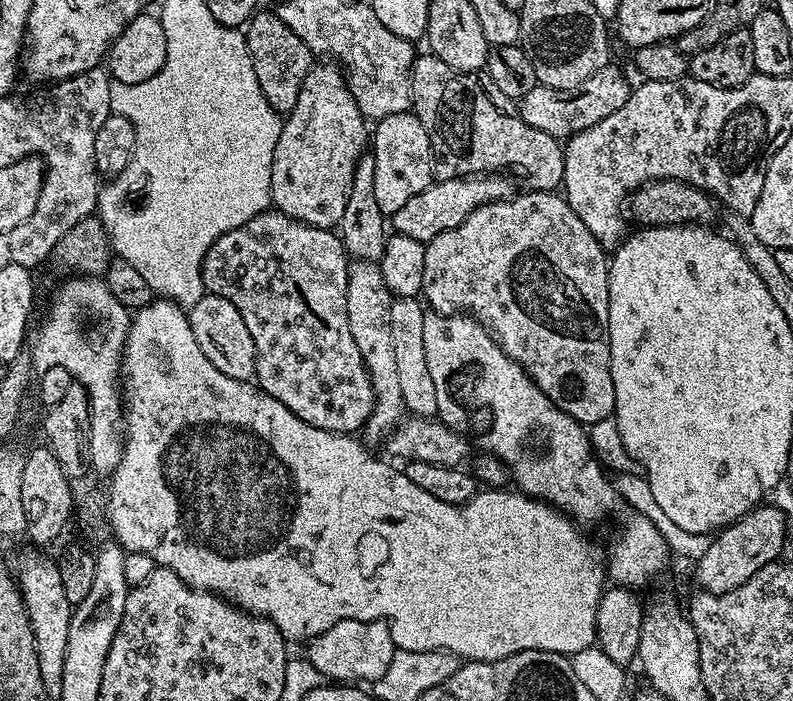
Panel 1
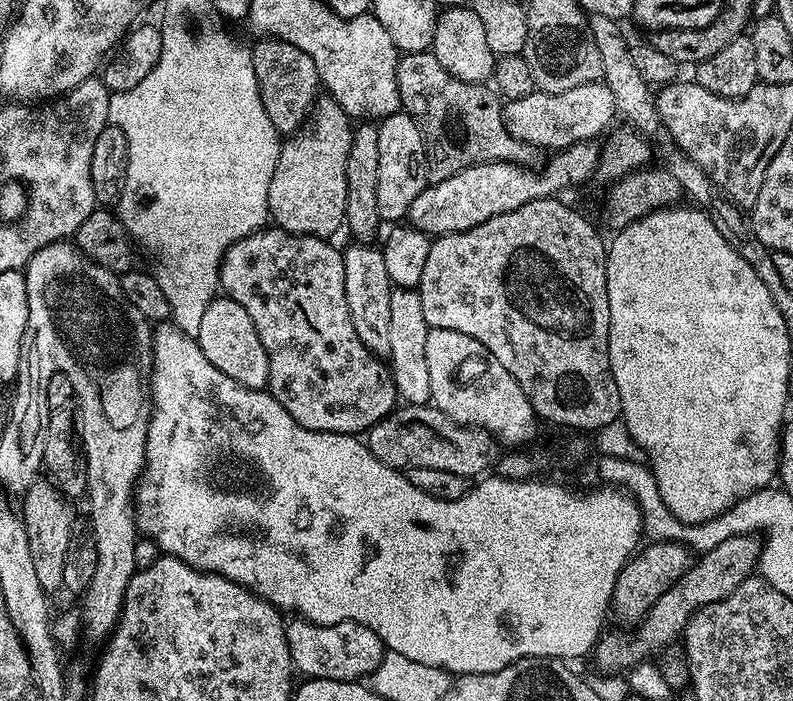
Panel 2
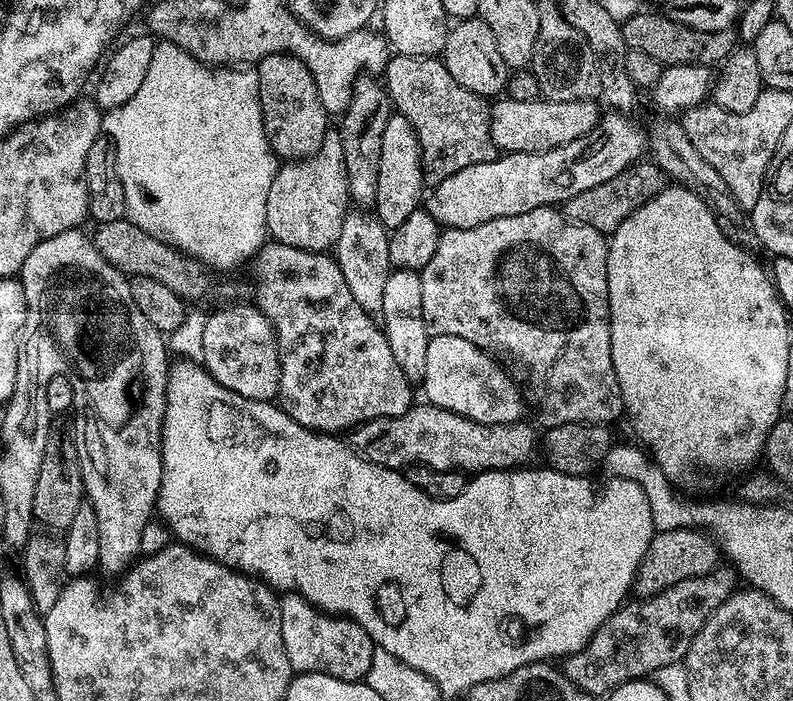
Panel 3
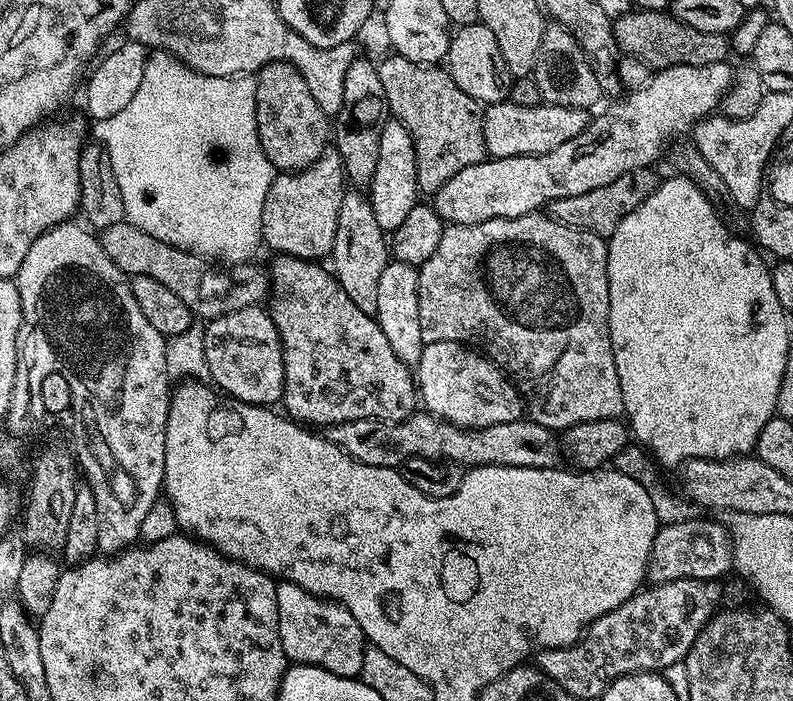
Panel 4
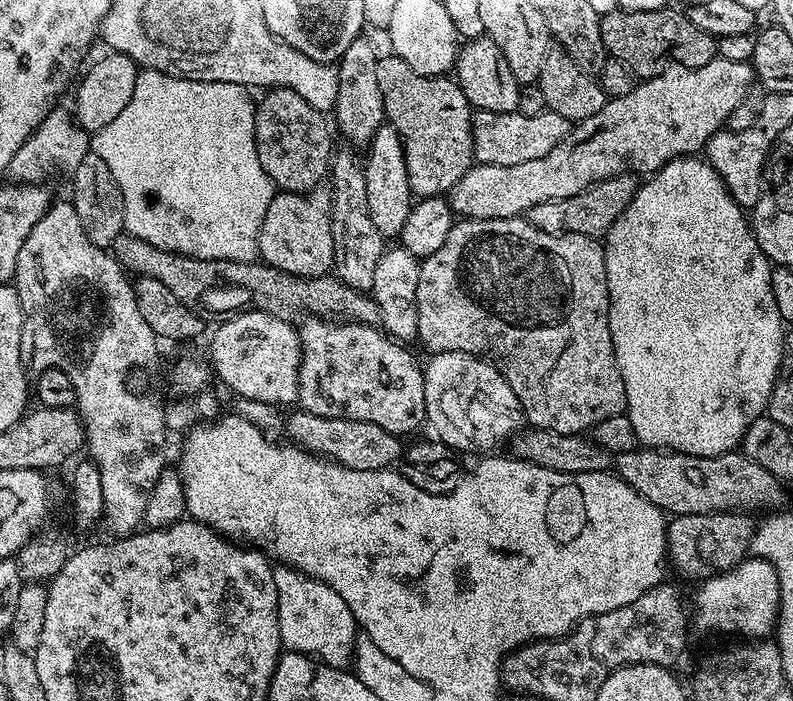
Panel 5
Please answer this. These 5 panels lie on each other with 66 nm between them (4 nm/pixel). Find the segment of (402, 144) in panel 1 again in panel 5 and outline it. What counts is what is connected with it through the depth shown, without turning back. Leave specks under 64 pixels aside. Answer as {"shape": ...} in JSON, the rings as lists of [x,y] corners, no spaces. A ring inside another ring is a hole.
{"shape":[[[385,123],[374,134],[371,144],[367,145],[368,160],[363,161],[366,178],[366,203],[370,205],[370,218],[385,238],[399,237],[402,226],[406,226],[406,218],[410,218],[410,210],[414,197],[410,190],[410,178],[406,172],[406,154],[402,146],[402,138],[398,130]]]}

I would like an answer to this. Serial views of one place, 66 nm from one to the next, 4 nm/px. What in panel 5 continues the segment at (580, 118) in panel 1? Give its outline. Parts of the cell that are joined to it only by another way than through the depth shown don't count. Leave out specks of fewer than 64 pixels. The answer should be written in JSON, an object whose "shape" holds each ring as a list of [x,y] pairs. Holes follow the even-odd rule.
{"shape":[[[477,111],[472,118],[472,151],[477,164],[518,166],[530,158],[542,158],[568,137],[570,122],[562,114],[545,111],[527,117],[520,111],[494,113]]]}

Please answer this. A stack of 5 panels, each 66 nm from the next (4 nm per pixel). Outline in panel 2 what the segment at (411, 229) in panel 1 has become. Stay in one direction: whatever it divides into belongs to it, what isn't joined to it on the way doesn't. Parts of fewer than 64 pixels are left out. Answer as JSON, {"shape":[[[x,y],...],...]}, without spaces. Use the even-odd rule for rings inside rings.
{"shape":[[[583,140],[557,151],[553,155],[556,157],[537,172],[531,172],[531,167],[522,164],[475,164],[450,178],[429,183],[422,194],[414,198],[406,217],[407,223],[422,230],[429,238],[465,232],[498,214],[518,210],[518,206],[526,206],[526,202],[556,198],[563,188],[586,183],[591,176],[597,175],[601,151],[596,140]]]}

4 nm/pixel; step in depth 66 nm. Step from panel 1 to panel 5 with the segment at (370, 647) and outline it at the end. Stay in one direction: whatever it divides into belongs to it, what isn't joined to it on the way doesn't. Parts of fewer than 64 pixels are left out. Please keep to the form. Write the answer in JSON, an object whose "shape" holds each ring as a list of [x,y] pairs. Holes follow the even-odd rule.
{"shape":[[[287,566],[274,571],[274,586],[278,590],[278,630],[281,645],[289,652],[301,652],[331,668],[347,669],[353,663],[358,639],[358,625],[342,594],[334,594],[330,586],[313,580],[305,572]]]}

